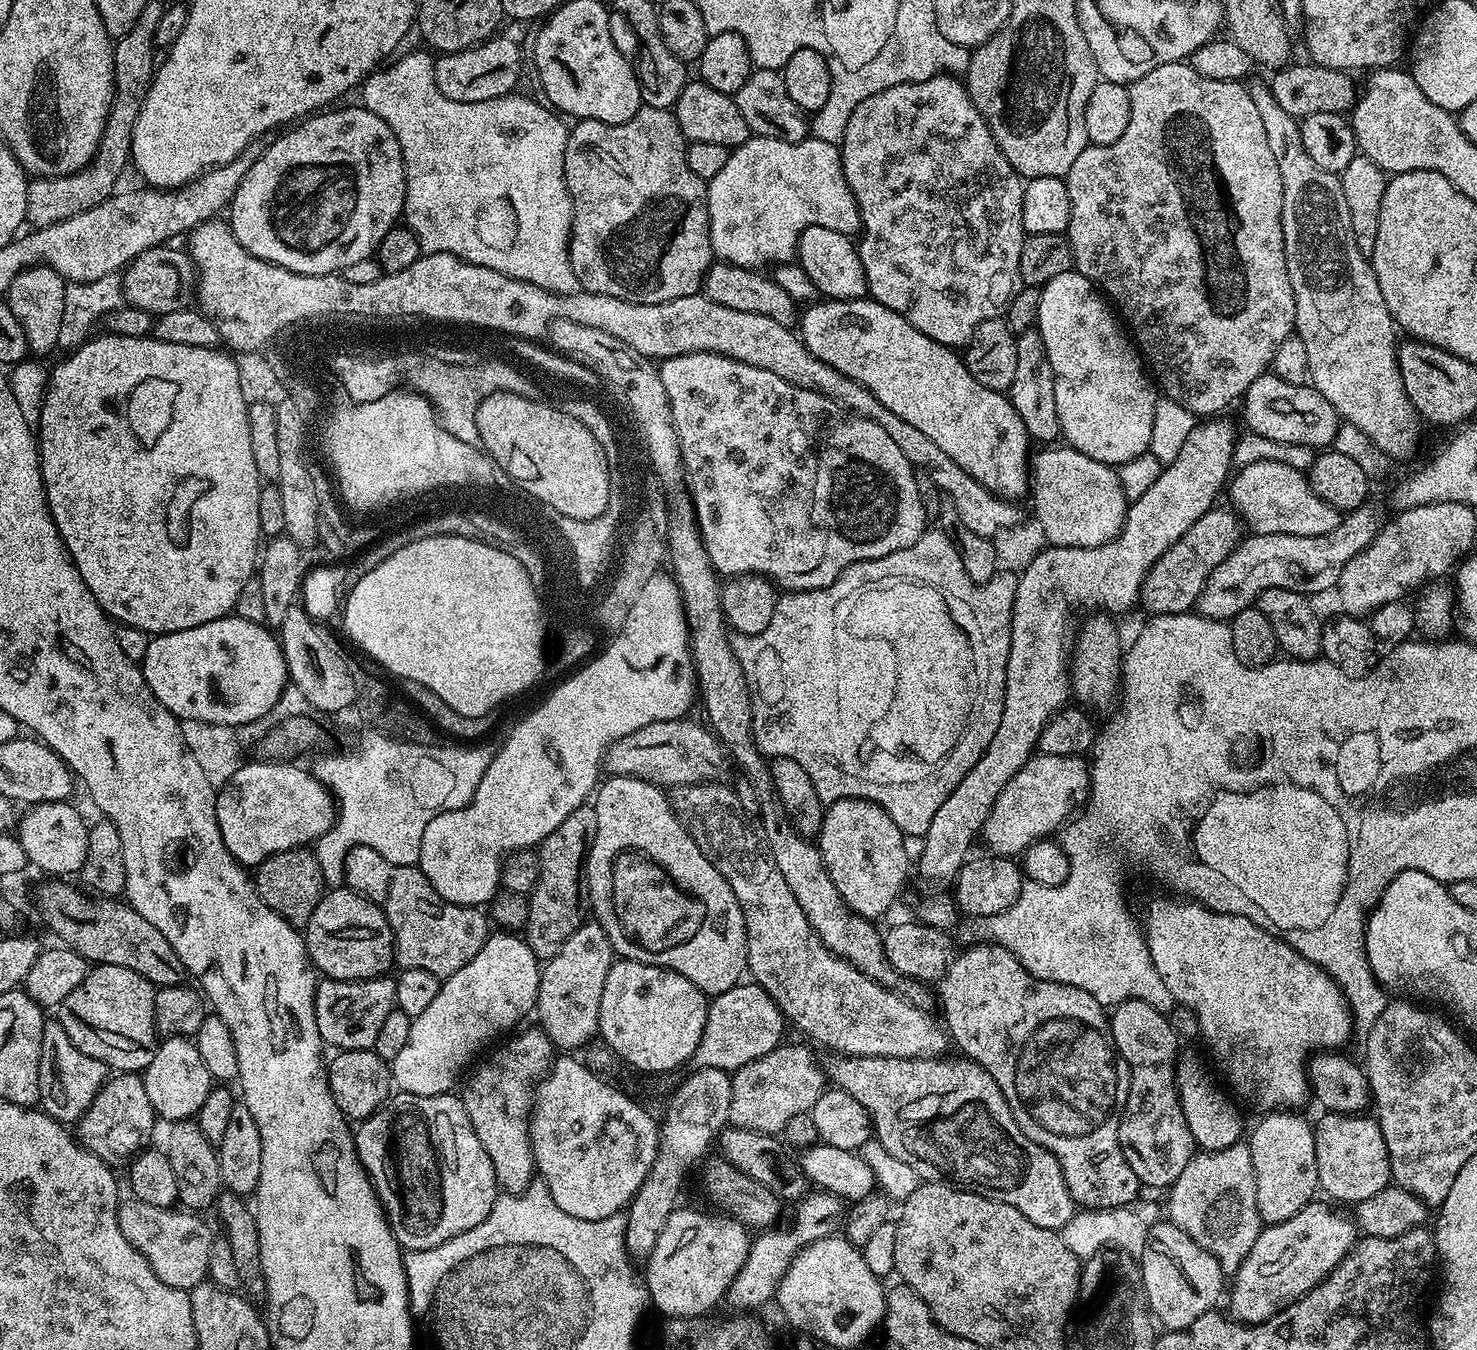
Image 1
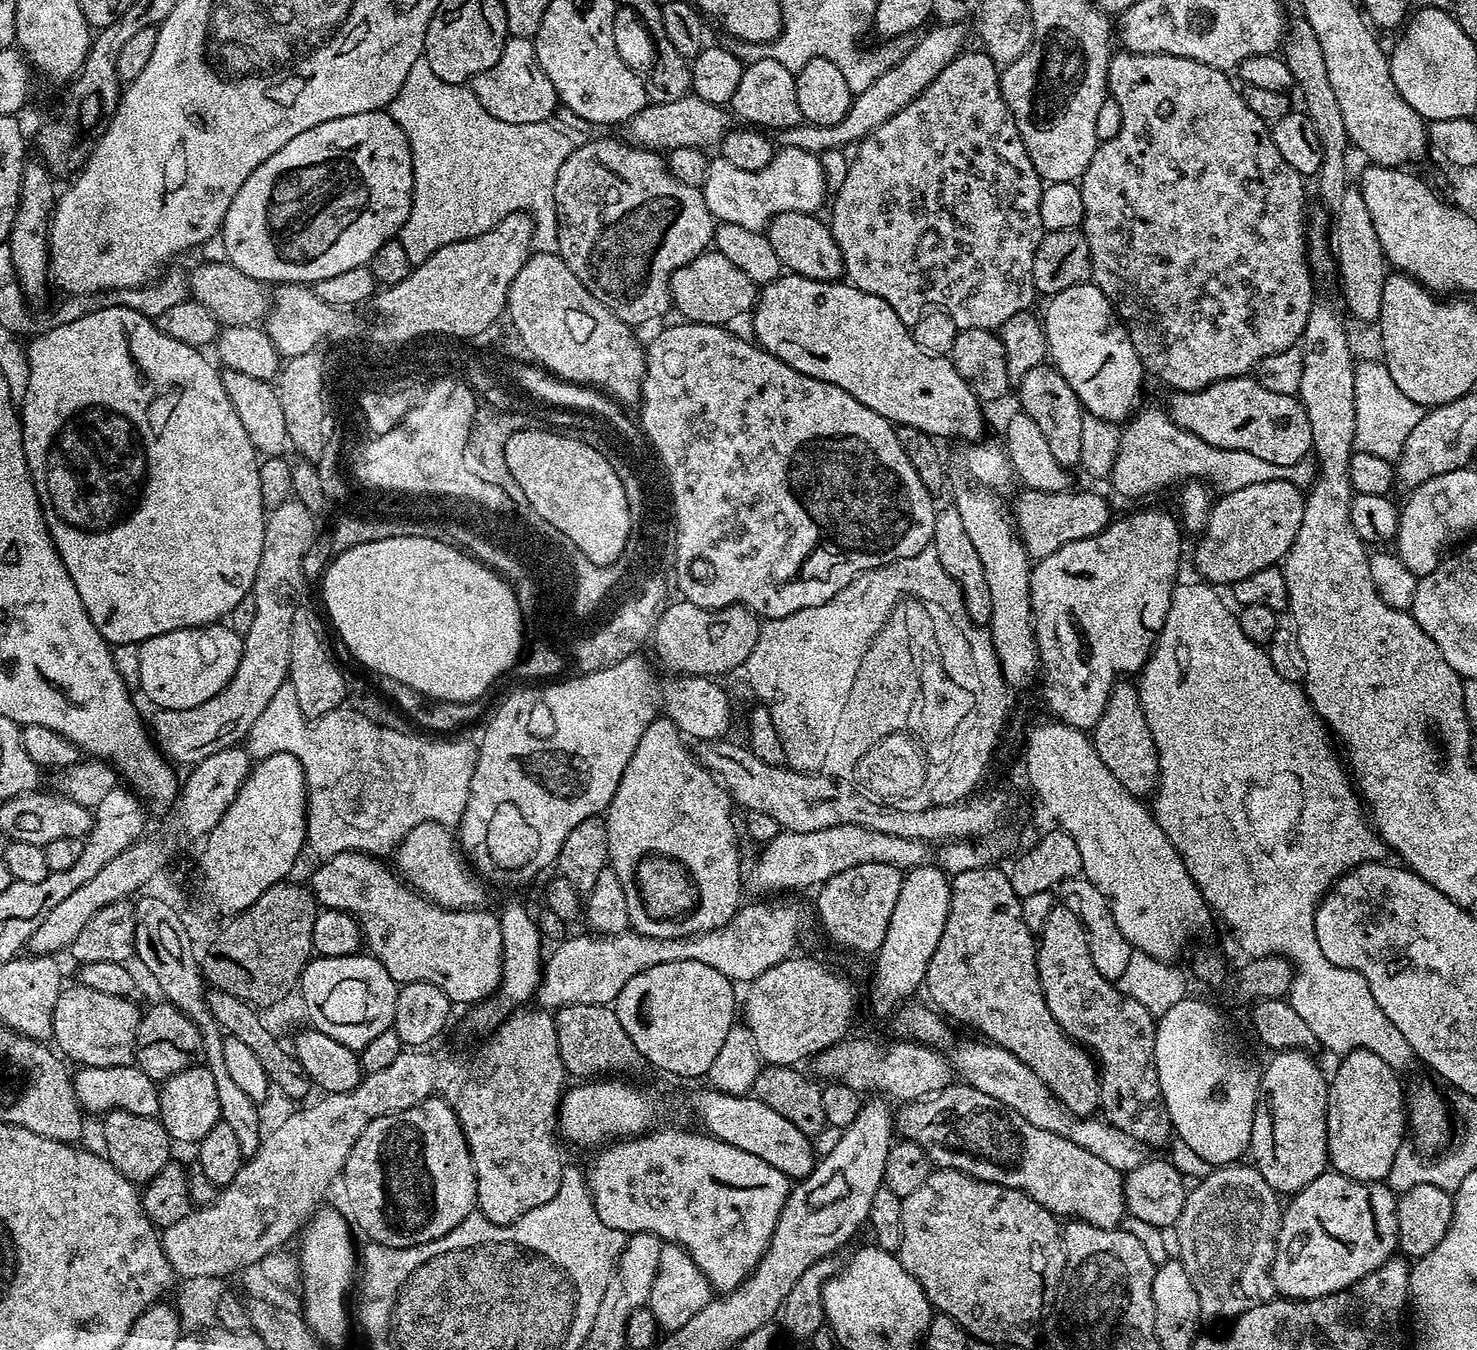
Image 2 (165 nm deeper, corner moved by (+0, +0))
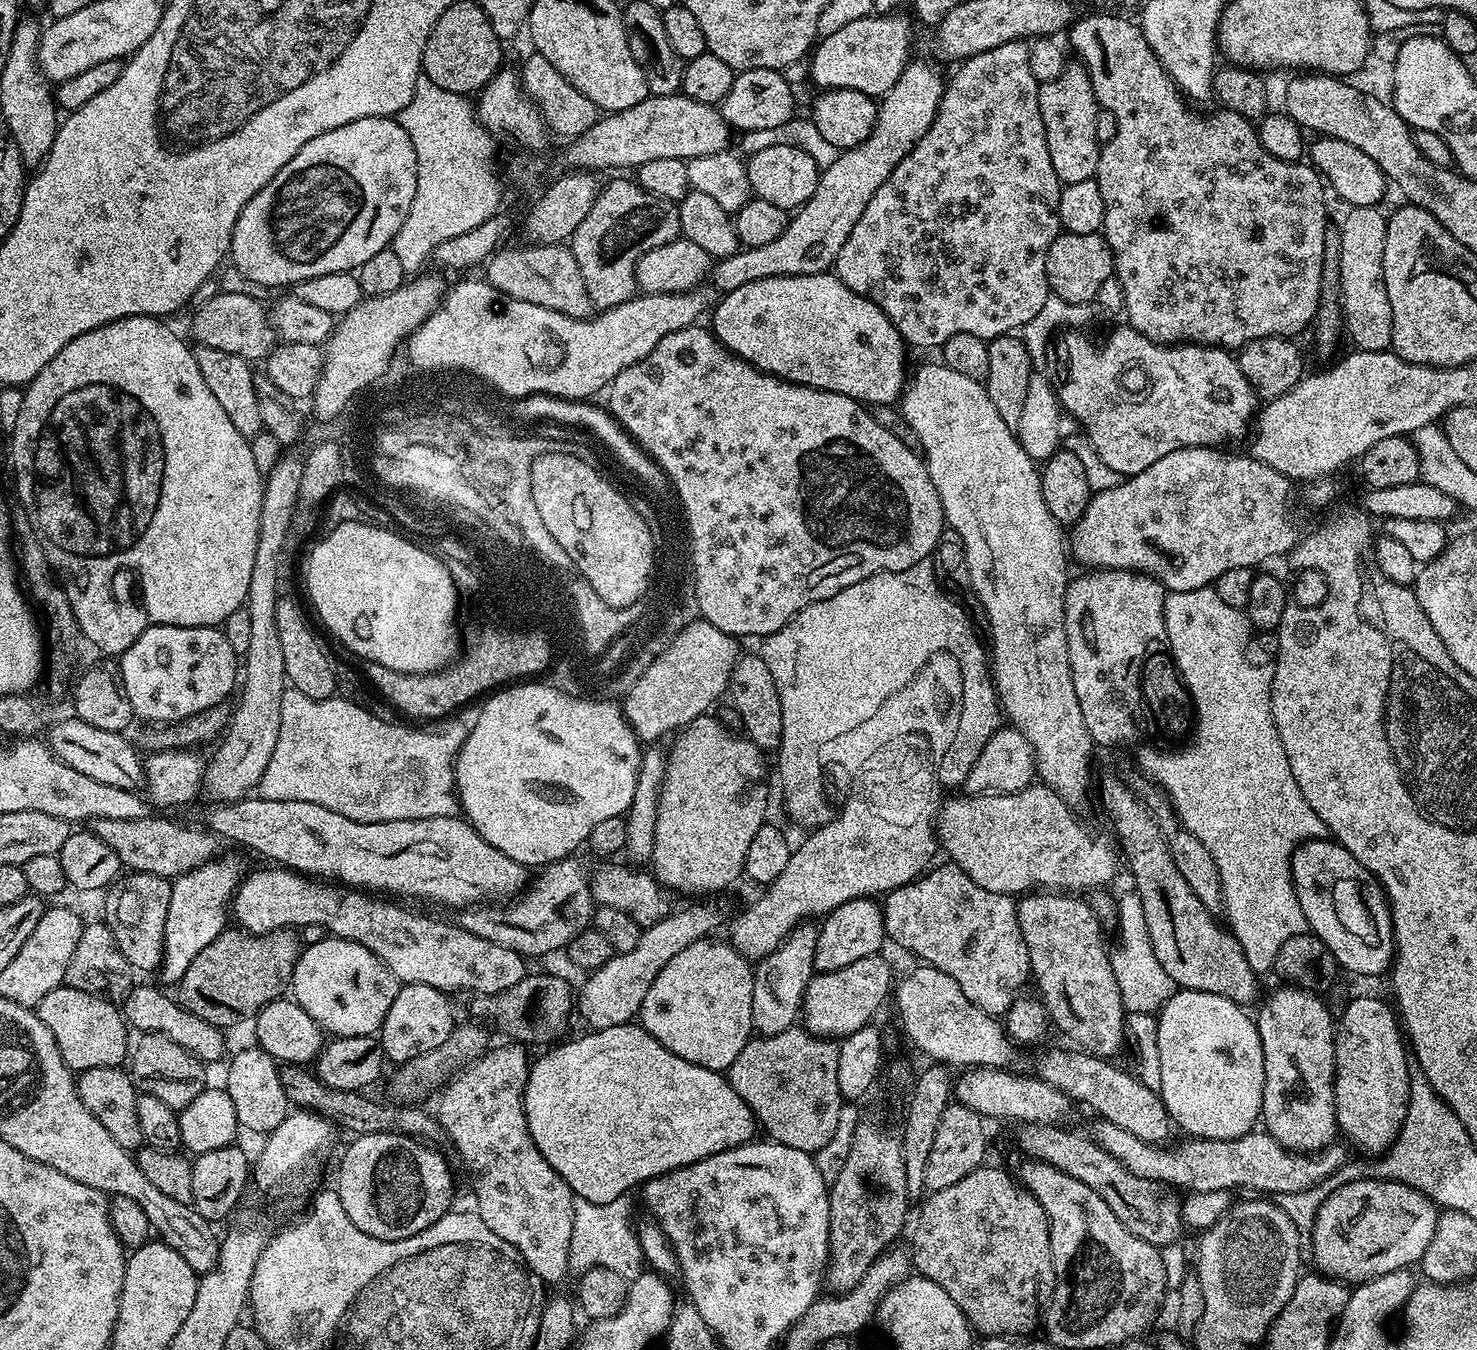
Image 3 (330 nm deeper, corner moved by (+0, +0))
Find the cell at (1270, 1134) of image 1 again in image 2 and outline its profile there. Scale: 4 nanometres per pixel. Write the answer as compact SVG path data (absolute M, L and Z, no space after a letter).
M1283 1051L1275 1053L1268 1065L1263 1065L1260 1078L1261 1093L1266 1094L1262 1102L1257 1103L1256 1115L1252 1118L1252 1135L1264 1143L1260 1157L1254 1160L1262 1178L1277 1193L1295 1194L1301 1192L1307 1184L1314 1182L1314 1178L1326 1171L1328 1159L1328 1127L1326 1114L1328 1113L1328 1080L1326 1072L1319 1068L1307 1051Z

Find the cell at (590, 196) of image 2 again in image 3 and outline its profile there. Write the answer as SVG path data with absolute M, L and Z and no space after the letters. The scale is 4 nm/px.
M628 178L628 180L612 180L608 185L601 187L596 193L594 198L594 206L590 206L590 212L586 214L586 218L582 218L582 224L578 226L578 230L572 236L570 241L570 247L574 258L578 262L578 270L582 270L582 282L586 282L586 290L590 294L593 305L597 309L603 310L605 308L613 308L618 306L622 302L631 300L633 296L637 295L638 289L636 286L636 267L638 262L642 258L642 254L646 254L650 250L654 250L658 246L663 244L668 244L671 240L677 239L680 236L680 209L677 207L673 201L663 200L658 198L654 194L650 194L645 188L641 188L639 184L636 183L635 179Z

